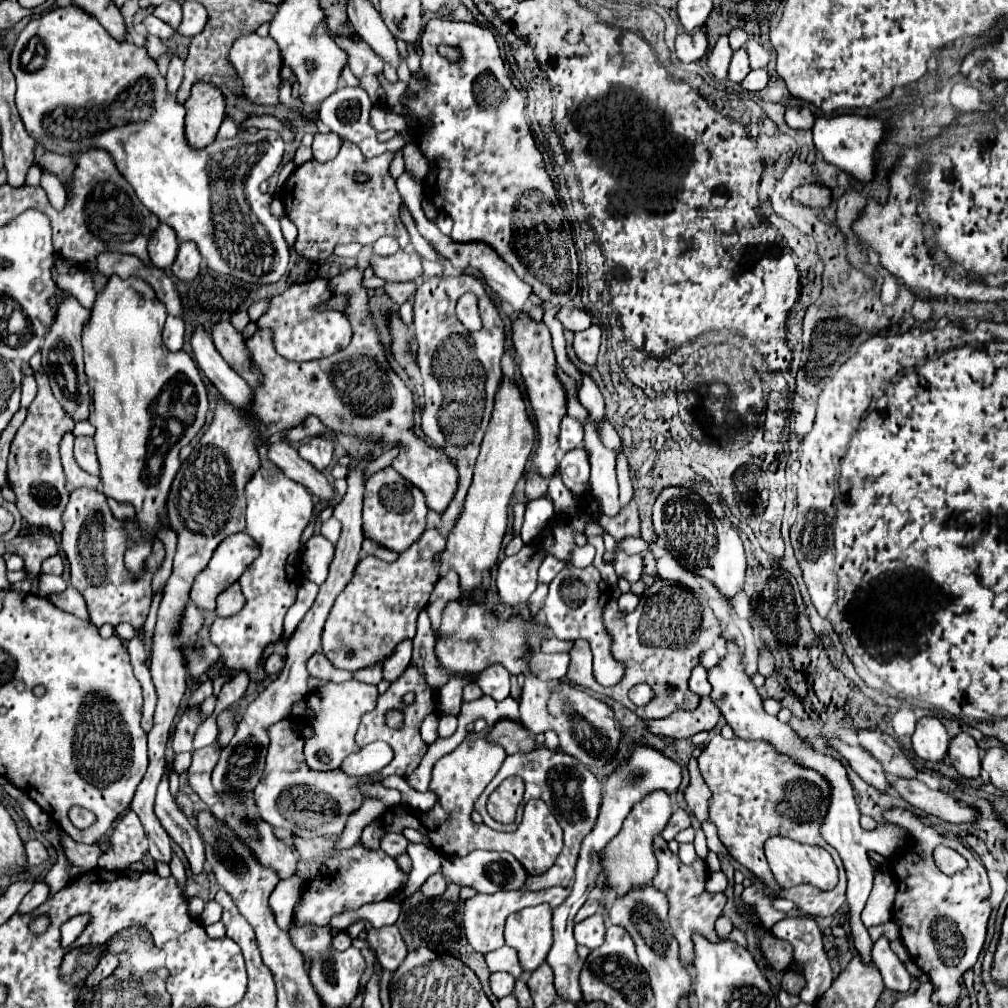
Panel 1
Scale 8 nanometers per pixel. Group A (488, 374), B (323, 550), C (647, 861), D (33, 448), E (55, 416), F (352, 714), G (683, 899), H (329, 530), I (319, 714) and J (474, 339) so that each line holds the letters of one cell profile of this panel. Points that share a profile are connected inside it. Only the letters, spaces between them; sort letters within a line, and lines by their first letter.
A J
B
C
D E
F I
G
H

